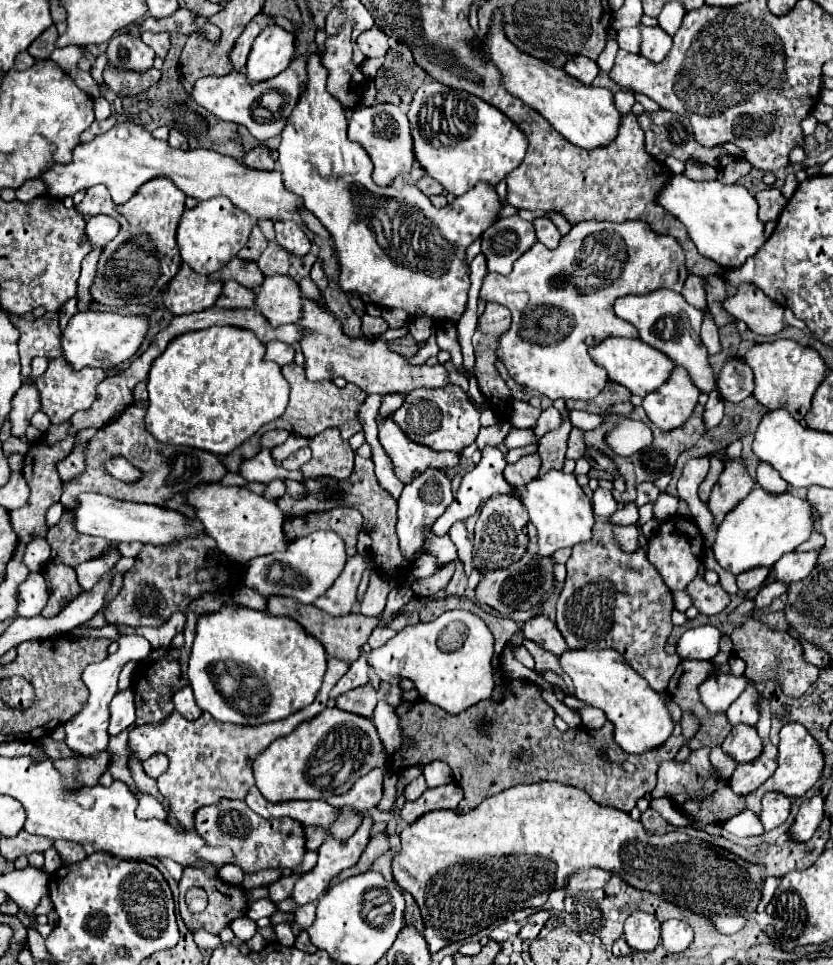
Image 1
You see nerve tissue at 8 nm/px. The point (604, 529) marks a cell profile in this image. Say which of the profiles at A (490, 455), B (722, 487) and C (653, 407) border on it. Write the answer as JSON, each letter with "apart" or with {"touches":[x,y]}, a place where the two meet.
{"A":"apart","B":"apart","C":"apart"}

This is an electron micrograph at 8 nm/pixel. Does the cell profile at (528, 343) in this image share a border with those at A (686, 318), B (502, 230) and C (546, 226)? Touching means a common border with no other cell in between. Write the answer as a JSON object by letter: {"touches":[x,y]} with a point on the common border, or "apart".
{"A":{"touches":[637,294]},"B":{"touches":[514,262]},"C":{"touches":[549,247]}}

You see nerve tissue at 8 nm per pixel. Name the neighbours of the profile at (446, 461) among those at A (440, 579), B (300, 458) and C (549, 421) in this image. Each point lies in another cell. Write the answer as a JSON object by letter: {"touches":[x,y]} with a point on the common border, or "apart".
{"A":"apart","B":"apart","C":"apart"}

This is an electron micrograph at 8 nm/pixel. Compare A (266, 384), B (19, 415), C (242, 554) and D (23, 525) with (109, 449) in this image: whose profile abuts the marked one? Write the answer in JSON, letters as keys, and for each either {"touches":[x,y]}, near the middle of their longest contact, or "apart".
{"A":{"touches":[171,444]},"B":"apart","C":{"touches":[202,481]},"D":{"touches":[61,491]}}

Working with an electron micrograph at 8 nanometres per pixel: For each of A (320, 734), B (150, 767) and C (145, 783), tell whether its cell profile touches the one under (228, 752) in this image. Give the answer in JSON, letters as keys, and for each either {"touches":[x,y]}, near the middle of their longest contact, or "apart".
{"A":{"touches":[279,737]},"B":{"touches":[161,754]},"C":{"touches":[159,793]}}

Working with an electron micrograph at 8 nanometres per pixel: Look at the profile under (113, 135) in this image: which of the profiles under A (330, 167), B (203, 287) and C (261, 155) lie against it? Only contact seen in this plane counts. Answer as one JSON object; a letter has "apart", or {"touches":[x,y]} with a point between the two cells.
{"A":{"touches":[288,189]},"B":"apart","C":{"touches":[255,169]}}

